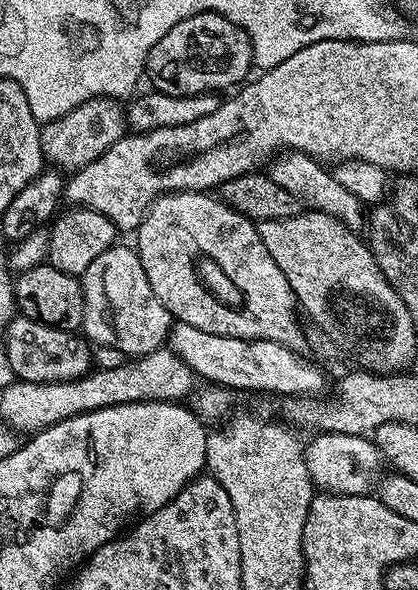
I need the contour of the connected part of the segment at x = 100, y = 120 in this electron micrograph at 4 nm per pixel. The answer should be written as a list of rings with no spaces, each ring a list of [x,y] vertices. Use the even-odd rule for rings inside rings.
[[[93,97],[67,115],[46,122],[40,133],[41,153],[46,162],[61,171],[76,171],[93,162],[126,134],[124,106],[110,97]]]

